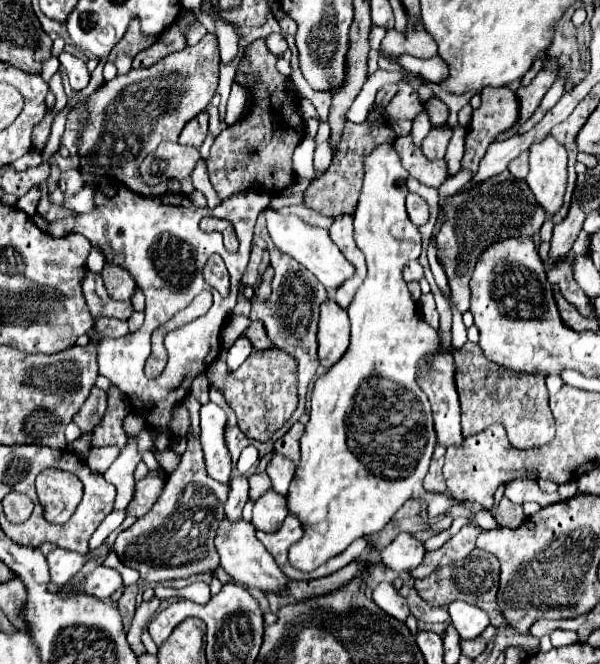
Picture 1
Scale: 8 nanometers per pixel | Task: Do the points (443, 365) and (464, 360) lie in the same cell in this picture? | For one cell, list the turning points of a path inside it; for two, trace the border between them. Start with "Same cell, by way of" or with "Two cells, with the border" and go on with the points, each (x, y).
Two cells, with the border (451, 350), (451, 354), (454, 360), (454, 379), (461, 407), (461, 426), (463, 436), (466, 437)

